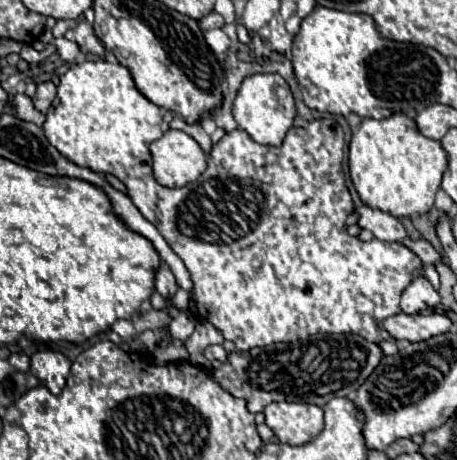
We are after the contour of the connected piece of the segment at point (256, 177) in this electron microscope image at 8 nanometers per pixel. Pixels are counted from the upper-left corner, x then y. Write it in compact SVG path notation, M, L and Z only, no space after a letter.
M85 60L85 62L73 64L61 76L61 82L59 82L59 88L57 88L57 100L47 110L45 122L43 122L41 128L47 136L47 140L69 162L73 162L81 168L89 168L97 174L113 174L129 188L129 198L139 208L139 212L151 224L157 226L157 230L167 240L167 244L173 248L173 252L185 262L185 266L191 274L191 280L193 280L193 298L197 302L197 318L199 320L207 320L215 328L219 328L223 332L225 340L231 340L237 346L237 350L241 350L241 352L251 350L255 346L267 346L267 344L273 344L273 342L303 340L303 338L307 338L311 334L317 334L317 332L325 332L325 334L347 334L347 332L351 332L351 334L359 334L359 336L363 336L363 338L367 338L369 342L375 342L375 344L379 344L381 340L397 342L395 338L391 338L391 334L387 334L387 330L383 330L383 318L389 318L389 316L395 316L395 314L401 312L399 298L401 298L403 290L411 284L413 272L421 266L421 260L417 258L417 254L413 254L407 246L403 246L399 242L381 242L381 240L363 242L357 236L347 234L345 220L353 212L353 200L351 200L351 194L345 186L345 174L343 174L343 144L345 144L343 128L333 118L317 118L309 124L309 128L291 128L287 132L287 136L283 138L283 144L279 148L261 146L261 144L253 142L245 130L239 130L239 128L231 130L211 148L211 154L209 154L209 160L207 160L207 170L201 174L201 178L187 184L185 188L165 188L153 178L151 152L149 152L149 144L163 136L161 116L163 116L161 108L155 106L151 100L147 100L135 88L131 72L125 66L121 66L119 62L107 62L107 60Z

